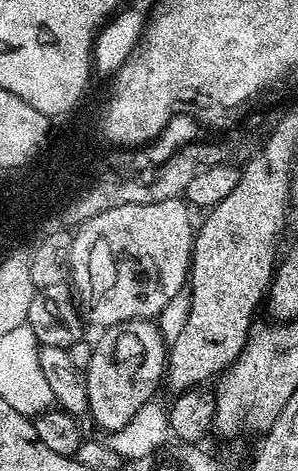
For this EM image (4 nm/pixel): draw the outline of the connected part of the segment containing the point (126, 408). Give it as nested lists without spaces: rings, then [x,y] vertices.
[[[129,320],[105,329],[94,344],[92,362],[84,370],[88,416],[106,432],[119,432],[140,410],[155,399],[154,391],[166,374],[168,345],[154,320]]]

